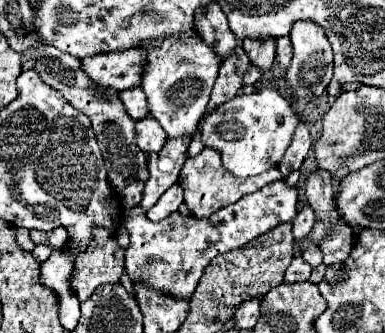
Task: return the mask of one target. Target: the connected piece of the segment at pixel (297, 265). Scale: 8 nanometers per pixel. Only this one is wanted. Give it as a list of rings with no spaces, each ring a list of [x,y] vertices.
[[[295,256],[293,262],[291,262],[291,266],[289,266],[287,272],[285,272],[285,282],[289,282],[289,284],[305,282],[305,280],[309,280],[311,270],[313,270],[313,268],[311,268],[301,256]]]

